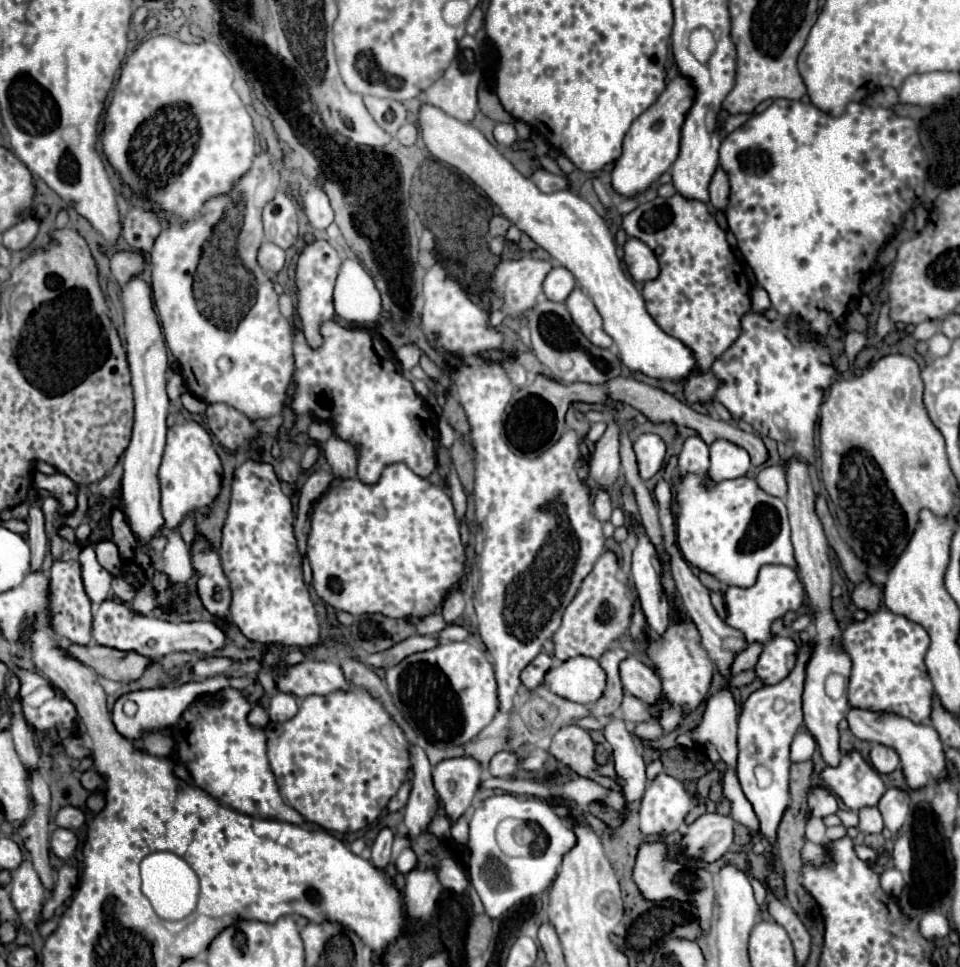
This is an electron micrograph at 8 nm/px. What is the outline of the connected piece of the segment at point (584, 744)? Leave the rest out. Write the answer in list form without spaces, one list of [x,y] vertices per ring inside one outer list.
[[[579,726],[561,728],[553,736],[549,752],[579,776],[599,782],[597,762],[595,762],[595,742],[591,740],[587,730]]]

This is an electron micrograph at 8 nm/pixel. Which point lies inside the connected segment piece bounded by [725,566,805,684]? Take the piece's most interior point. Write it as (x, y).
(752, 610)

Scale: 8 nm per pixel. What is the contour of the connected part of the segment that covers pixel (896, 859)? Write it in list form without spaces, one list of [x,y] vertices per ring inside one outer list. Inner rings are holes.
[[[901,836],[897,842],[895,842],[895,850],[893,850],[893,864],[897,870],[901,872],[907,872],[911,870],[911,862],[913,862],[913,854],[911,854],[911,846],[909,846],[909,840],[905,836]]]

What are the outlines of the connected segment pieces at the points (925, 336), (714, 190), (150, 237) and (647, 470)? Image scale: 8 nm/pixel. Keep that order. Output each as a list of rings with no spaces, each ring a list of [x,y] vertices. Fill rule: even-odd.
[[[927,320],[927,322],[921,322],[921,324],[915,326],[913,338],[915,338],[915,340],[929,340],[929,338],[933,338],[937,332],[939,332],[939,322]]]
[[[717,168],[711,184],[709,184],[709,194],[711,194],[711,204],[725,212],[727,210],[727,200],[729,200],[729,180],[727,180],[727,174]]]
[[[131,208],[127,218],[123,220],[123,238],[131,246],[131,250],[149,252],[159,234],[161,234],[161,220],[153,212]]]
[[[641,434],[637,442],[633,444],[633,450],[637,454],[637,464],[639,464],[639,474],[643,480],[653,478],[665,460],[667,446],[661,436],[657,434]]]

